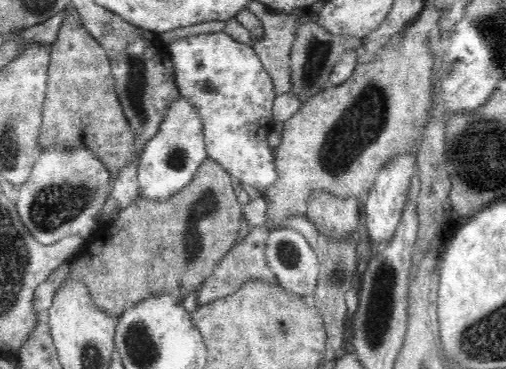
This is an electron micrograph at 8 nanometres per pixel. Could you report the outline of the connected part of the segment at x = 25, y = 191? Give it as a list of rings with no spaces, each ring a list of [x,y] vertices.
[[[48,147],[36,155],[27,182],[18,192],[17,211],[36,240],[49,245],[79,234],[89,238],[101,225],[101,210],[112,191],[112,175],[106,165],[86,147]]]

